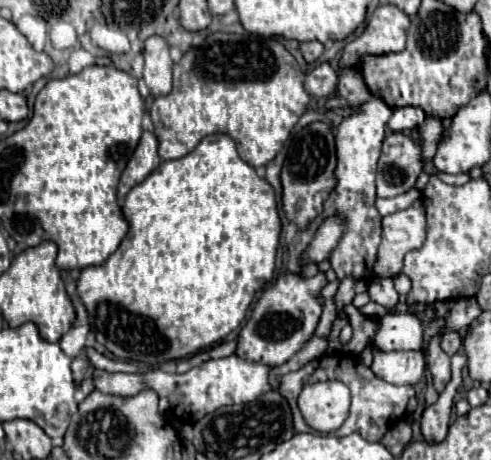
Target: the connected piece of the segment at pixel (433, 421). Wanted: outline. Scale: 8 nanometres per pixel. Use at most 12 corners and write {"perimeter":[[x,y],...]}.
{"perimeter":[[462,352],[452,356],[452,378],[422,414],[422,436],[438,444],[448,434],[452,398],[462,384]]}

